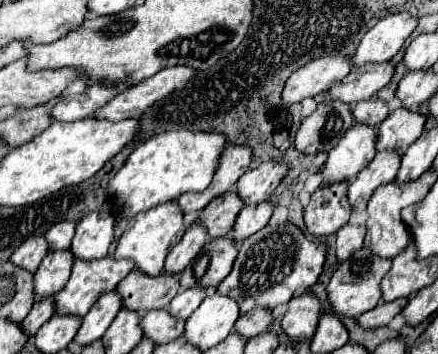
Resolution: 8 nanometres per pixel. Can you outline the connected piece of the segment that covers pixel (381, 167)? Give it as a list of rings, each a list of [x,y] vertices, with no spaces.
[[[378,151],[376,157],[350,183],[348,199],[352,207],[366,209],[366,203],[372,197],[374,189],[382,183],[390,183],[396,179],[400,161],[402,161],[402,155],[398,155],[396,151]]]

